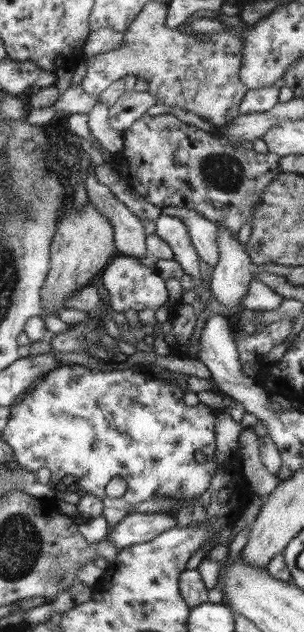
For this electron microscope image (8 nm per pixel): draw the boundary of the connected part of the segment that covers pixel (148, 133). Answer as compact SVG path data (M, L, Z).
M143 114L139 120L135 120L123 134L123 150L113 160L111 168L129 184L131 190L135 190L143 200L157 208L191 208L199 212L203 218L225 226L227 230L237 236L243 222L251 222L251 214L255 204L259 202L259 196L267 184L271 184L279 176L279 156L269 154L257 154L253 150L241 148L241 144L233 144L225 138L209 136L207 132L179 122L173 114L161 114L161 116L147 116Z

